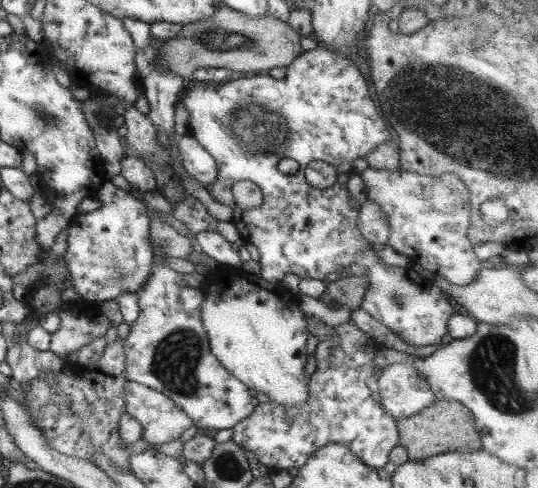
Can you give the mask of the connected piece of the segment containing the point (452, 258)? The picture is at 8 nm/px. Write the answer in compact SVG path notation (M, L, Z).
M366 167L359 175L365 184L366 198L377 204L387 218L389 231L385 244L394 252L406 254L411 264L420 264L450 284L466 286L477 277L483 267L467 239L469 194L454 173L427 177L400 168L387 171Z

